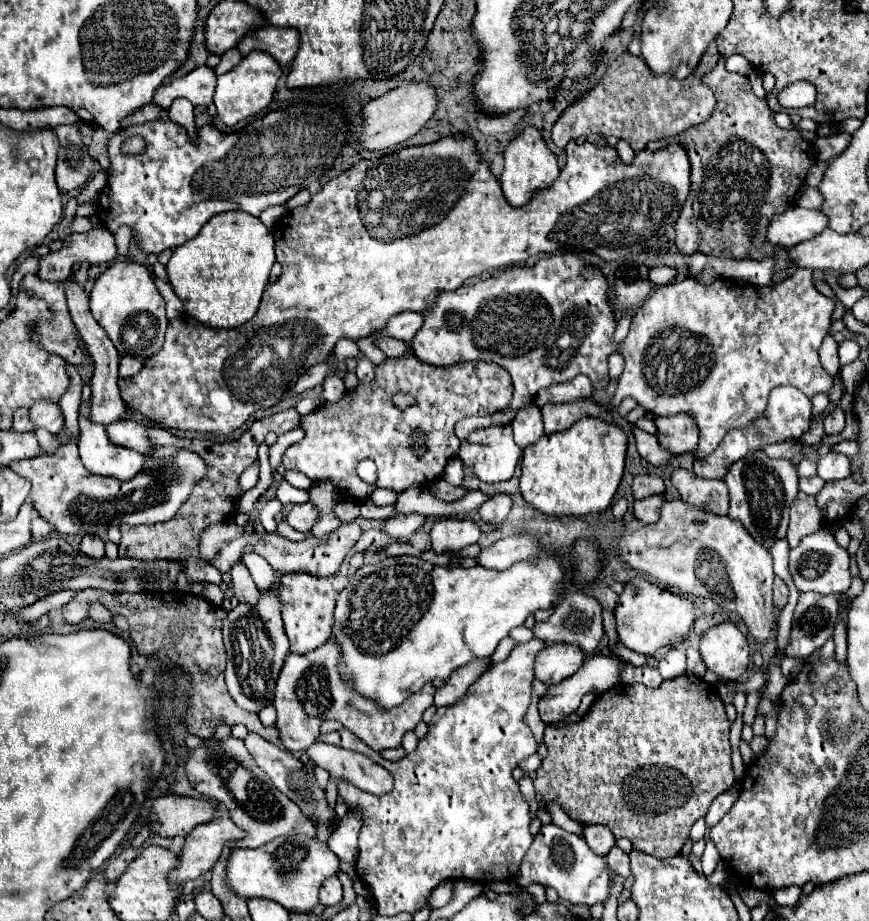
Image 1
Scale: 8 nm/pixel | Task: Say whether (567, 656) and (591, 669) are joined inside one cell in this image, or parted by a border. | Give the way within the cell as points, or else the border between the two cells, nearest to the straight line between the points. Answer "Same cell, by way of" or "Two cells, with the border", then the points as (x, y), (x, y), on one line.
Two cells, with the border (549, 686), (559, 684), (562, 680), (568, 678), (568, 676), (573, 676), (582, 667), (582, 664), (584, 664), (585, 659), (587, 659), (588, 656)

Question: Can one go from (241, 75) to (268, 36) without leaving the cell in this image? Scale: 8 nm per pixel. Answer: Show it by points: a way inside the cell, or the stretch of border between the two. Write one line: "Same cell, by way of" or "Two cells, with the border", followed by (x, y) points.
Two cells, with the border (243, 57), (249, 56), (249, 53), (254, 50), (261, 50), (272, 56), (284, 69)

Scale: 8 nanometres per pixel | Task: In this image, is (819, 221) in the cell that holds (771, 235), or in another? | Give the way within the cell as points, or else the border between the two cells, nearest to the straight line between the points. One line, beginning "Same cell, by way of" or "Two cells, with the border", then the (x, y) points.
Same cell, by way of (795, 227)

